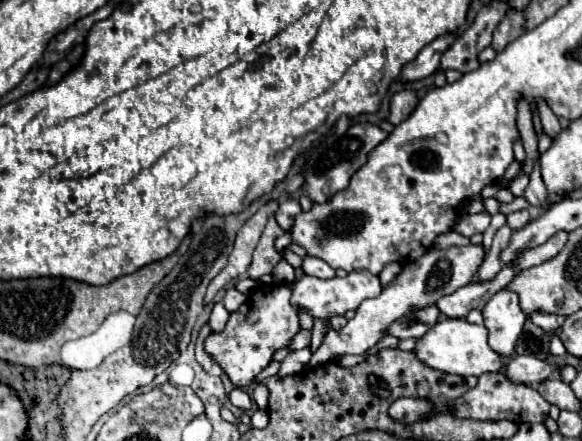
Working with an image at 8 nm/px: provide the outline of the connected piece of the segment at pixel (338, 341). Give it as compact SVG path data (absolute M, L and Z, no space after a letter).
M462 246L462 248L450 248L450 250L428 250L422 258L408 262L402 272L382 290L380 296L364 300L360 308L356 310L356 316L342 328L342 330L332 330L326 334L322 346L312 354L310 366L320 366L326 364L328 360L346 356L346 354L364 354L370 348L376 346L378 340L386 336L386 330L390 324L400 320L410 308L426 308L434 306L436 300L442 296L448 296L456 292L456 288L462 288L472 282L472 276L476 268L484 260L484 248L482 246Z

